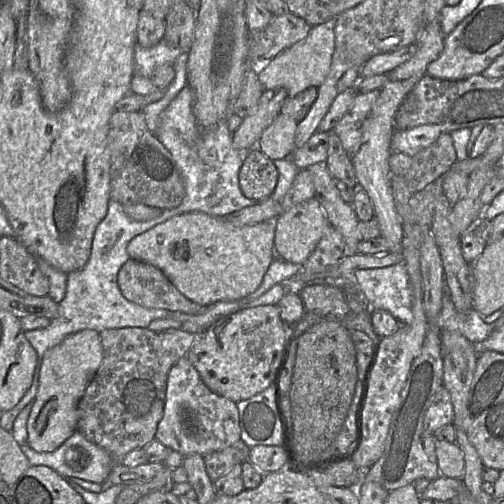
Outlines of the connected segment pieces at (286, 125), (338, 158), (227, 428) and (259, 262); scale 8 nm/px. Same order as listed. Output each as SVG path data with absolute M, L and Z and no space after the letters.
M279 114L261 134L256 148L271 160L291 158L295 148L295 120Z
M334 131L328 136L328 152L325 167L336 180L341 180L352 188L358 188L352 157L344 150Z
M187 356L180 358L169 371L164 413L158 423L155 439L183 456L190 454L206 456L240 440L236 403L212 392L204 384Z
M194 211L175 215L137 235L128 243L127 252L130 258L159 268L188 299L200 305L212 305L219 301L240 300L257 289L274 259L273 244L273 221L237 226L226 217Z

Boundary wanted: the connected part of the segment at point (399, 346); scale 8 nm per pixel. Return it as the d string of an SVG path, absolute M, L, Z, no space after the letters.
M440 179L429 184L424 190L415 193L411 199L411 207L416 217L416 223L404 222L403 224L402 253L412 294L413 320L410 325L406 325L392 336L381 338L377 346L376 364L368 377L367 391L365 392L366 400L362 414L362 441L351 459L361 471L368 470L384 452L392 416L399 402L401 390L406 383L413 360L421 351L425 335L428 331L428 322L423 305L420 245L422 241L422 228L426 226L430 230L435 210L435 201L443 194Z

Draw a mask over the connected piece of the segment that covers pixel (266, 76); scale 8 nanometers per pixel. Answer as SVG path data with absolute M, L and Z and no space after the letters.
M331 19L327 23L313 26L305 39L257 67L259 81L264 90L284 88L288 97L295 96L310 87L319 87L330 71L334 50L335 34Z

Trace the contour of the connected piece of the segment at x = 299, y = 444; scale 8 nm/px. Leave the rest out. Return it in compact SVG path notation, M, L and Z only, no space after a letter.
M324 319L320 320L315 323L313 326L308 328L303 335L301 335L298 339L297 351L296 351L296 360L295 364L293 365L293 370L289 371L288 373L284 373L285 369L283 370L280 380L279 380L279 387L281 392L281 418L284 425L284 431L286 439L291 440L293 451L297 457L297 459L301 461L315 461L319 459L323 459L326 456L326 449L332 444L335 440L337 434L341 430L343 423L346 419L348 414L349 407L352 403L356 383L358 381L358 371L357 371L357 360L356 360L356 350L350 336L349 330L342 325L337 320L333 319Z

